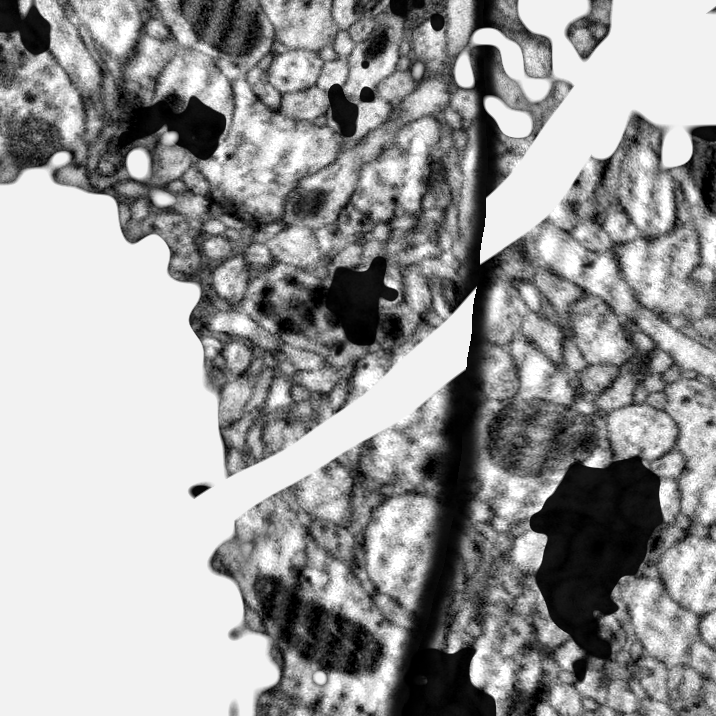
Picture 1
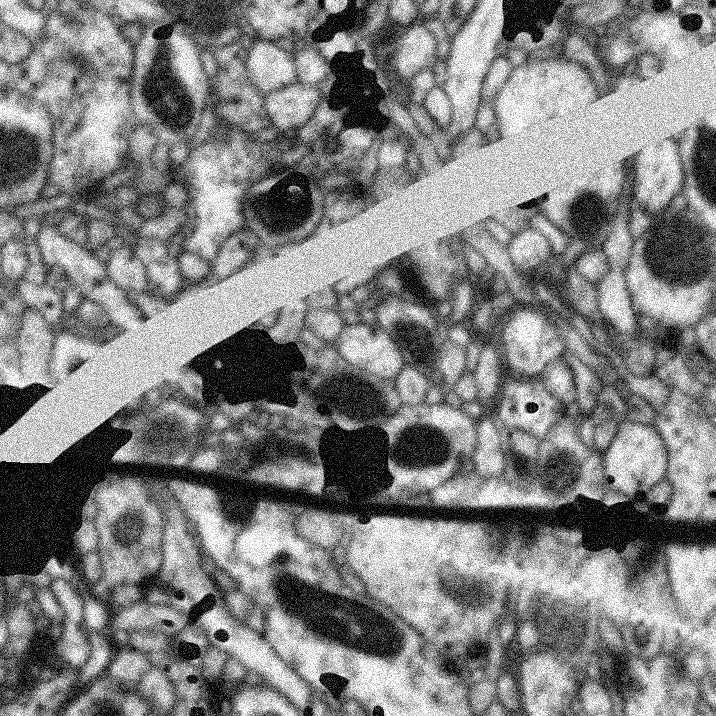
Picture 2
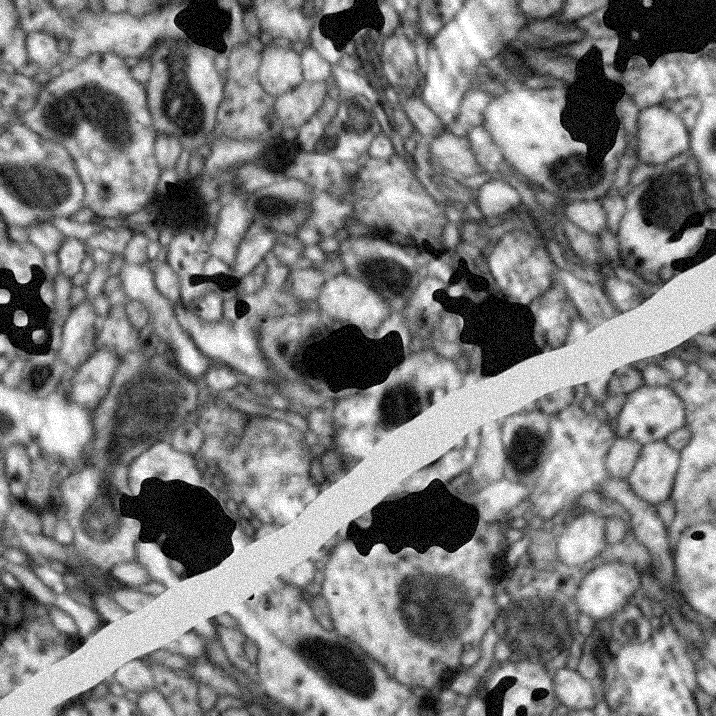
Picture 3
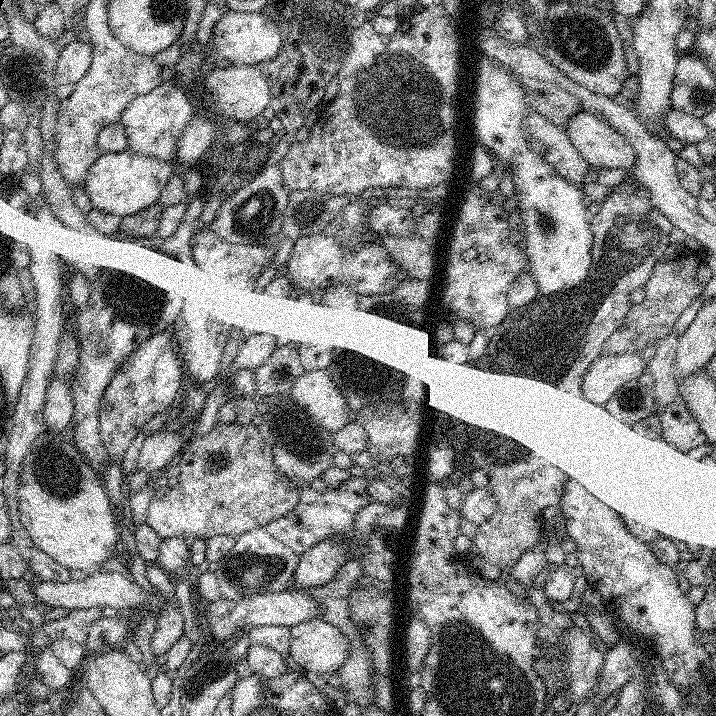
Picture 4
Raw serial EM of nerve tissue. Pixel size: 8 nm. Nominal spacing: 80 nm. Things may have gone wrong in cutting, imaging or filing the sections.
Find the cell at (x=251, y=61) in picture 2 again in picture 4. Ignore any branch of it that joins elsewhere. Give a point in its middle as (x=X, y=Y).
(x=318, y=645)

